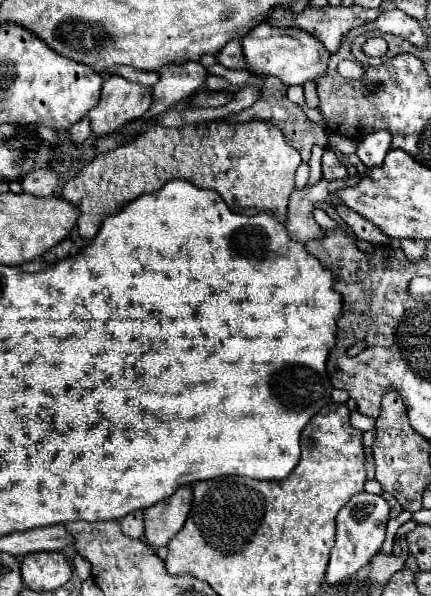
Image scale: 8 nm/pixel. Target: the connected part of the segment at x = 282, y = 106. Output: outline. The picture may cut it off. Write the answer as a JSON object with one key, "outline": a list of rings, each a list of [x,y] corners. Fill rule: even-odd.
{"outline":[[[265,78],[263,90],[261,90],[261,98],[257,98],[257,102],[251,108],[245,108],[239,114],[231,114],[227,120],[229,122],[251,122],[251,120],[267,120],[267,122],[273,122],[285,134],[285,138],[289,138],[289,144],[293,148],[297,148],[299,154],[301,154],[301,158],[307,162],[309,156],[311,156],[311,148],[315,144],[321,146],[321,148],[327,148],[327,134],[325,134],[325,128],[321,124],[311,122],[303,114],[303,110],[287,98],[285,92],[287,92],[287,86],[283,82],[277,82],[277,78]]]}

